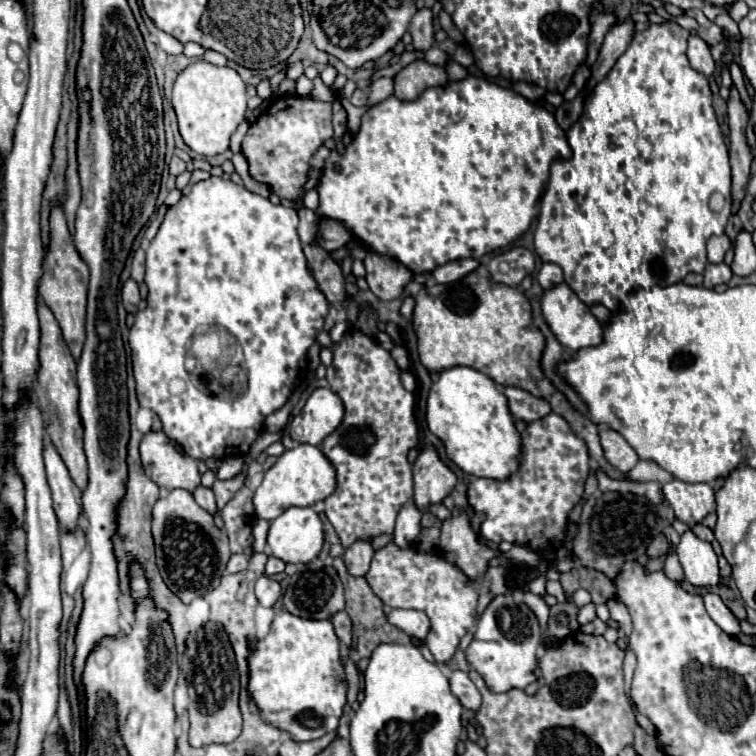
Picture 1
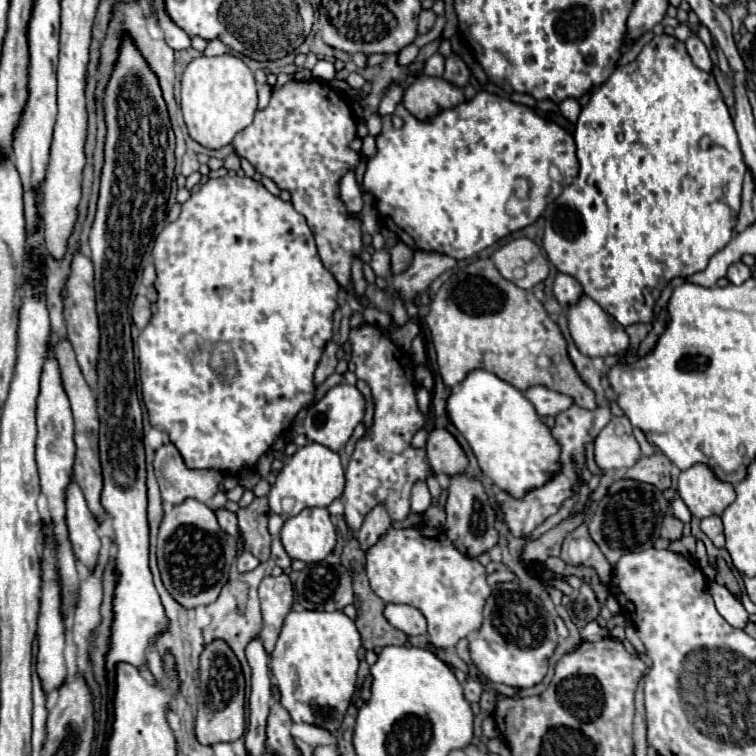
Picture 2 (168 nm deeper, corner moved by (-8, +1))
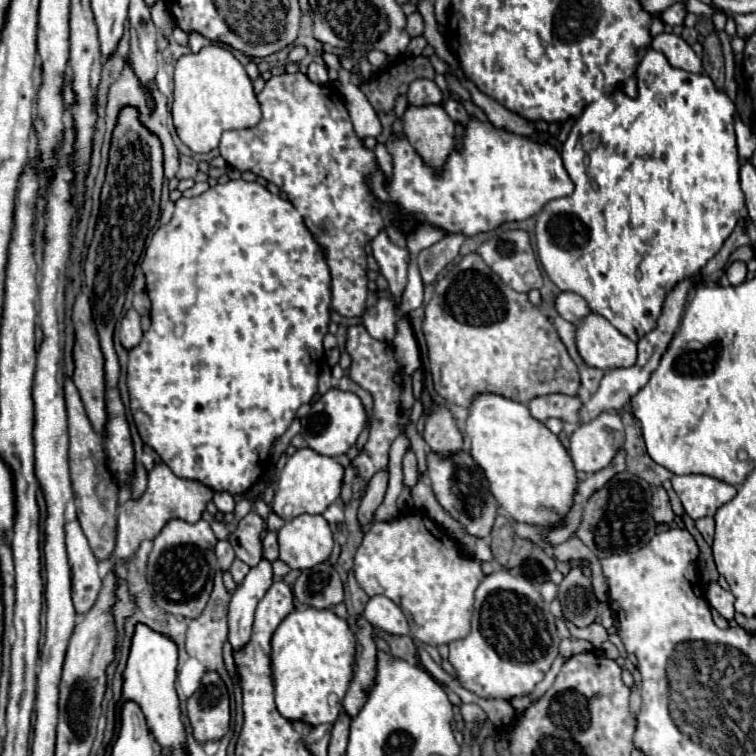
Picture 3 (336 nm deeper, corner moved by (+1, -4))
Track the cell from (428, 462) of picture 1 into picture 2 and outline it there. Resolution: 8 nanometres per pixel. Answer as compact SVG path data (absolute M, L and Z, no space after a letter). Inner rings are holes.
M435 429L431 433L425 453L433 475L445 473L447 477L455 477L465 473L465 469L469 467L469 461L463 449L455 441L455 437L445 429Z

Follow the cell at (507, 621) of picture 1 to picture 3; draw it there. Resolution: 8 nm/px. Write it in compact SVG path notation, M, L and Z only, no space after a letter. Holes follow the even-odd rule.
M502 568L484 576L480 582L476 590L472 630L466 638L448 644L448 662L454 666L454 678L462 688L486 700L510 700L514 696L528 696L534 690L560 654L560 640L556 618L534 584L524 576L514 576L510 570Z

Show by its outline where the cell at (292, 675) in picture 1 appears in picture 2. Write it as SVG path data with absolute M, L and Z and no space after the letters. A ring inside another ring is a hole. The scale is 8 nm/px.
M294 601L271 653L271 675L281 693L281 705L295 723L309 723L327 731L339 729L355 695L359 647L361 637L355 621L343 611L311 611Z

